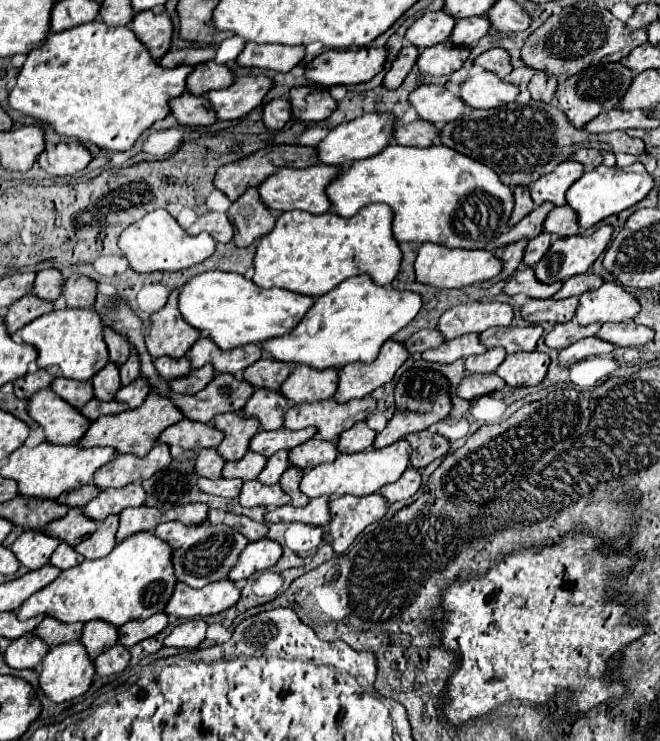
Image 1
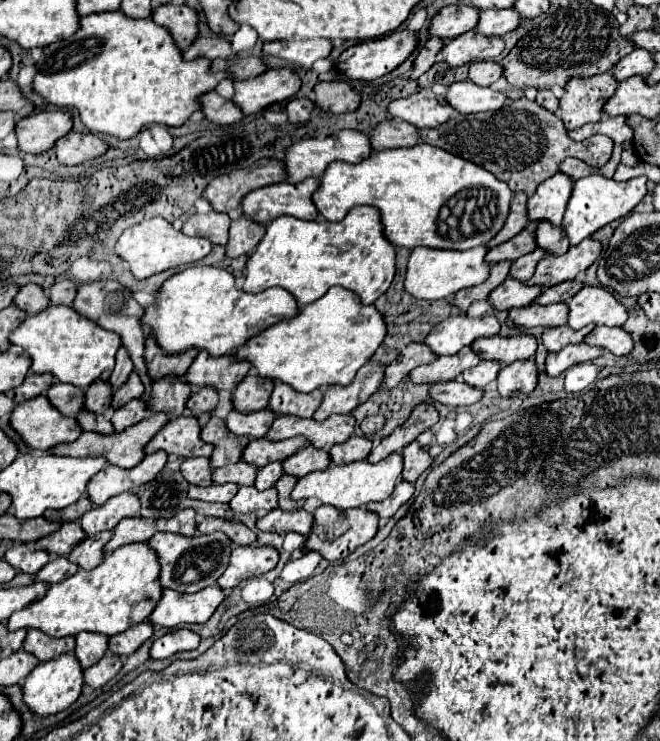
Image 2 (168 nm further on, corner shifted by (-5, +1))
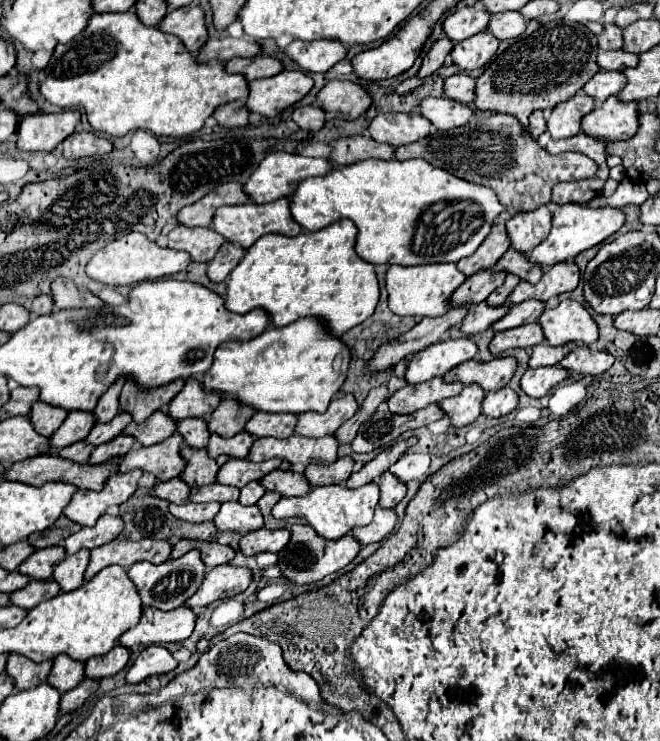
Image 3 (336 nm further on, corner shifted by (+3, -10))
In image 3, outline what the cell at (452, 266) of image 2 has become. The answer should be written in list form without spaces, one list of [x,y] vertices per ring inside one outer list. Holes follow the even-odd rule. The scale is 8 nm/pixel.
[[[429,264],[429,266],[389,266],[387,276],[389,308],[397,316],[429,316],[437,318],[447,312],[449,296],[465,282],[465,276],[455,268],[455,264]]]

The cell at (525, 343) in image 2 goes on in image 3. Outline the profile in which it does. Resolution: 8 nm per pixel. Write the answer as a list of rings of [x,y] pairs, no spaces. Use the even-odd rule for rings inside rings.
[[[493,358],[491,362],[477,362],[469,360],[465,364],[459,364],[451,372],[443,376],[445,382],[459,380],[463,386],[479,384],[485,392],[495,392],[513,378],[515,372],[515,360],[513,358]]]

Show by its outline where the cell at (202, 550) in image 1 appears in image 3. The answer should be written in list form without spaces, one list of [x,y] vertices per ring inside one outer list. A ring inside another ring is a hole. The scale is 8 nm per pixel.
[[[191,550],[185,556],[177,558],[177,560],[167,560],[159,566],[153,566],[149,562],[137,562],[127,570],[129,578],[133,580],[143,606],[151,606],[151,608],[159,608],[159,610],[173,610],[185,604],[185,600],[191,598],[191,594],[199,588],[199,584],[203,582],[203,574],[205,574],[205,566],[199,558],[199,552]]]

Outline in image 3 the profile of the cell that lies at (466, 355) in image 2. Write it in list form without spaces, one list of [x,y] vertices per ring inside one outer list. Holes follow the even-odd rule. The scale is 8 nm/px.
[[[433,378],[429,382],[423,384],[407,384],[405,388],[397,390],[389,400],[389,410],[393,414],[411,414],[417,412],[429,404],[439,404],[441,400],[449,398],[449,396],[457,396],[463,390],[461,382],[443,382],[443,378]]]

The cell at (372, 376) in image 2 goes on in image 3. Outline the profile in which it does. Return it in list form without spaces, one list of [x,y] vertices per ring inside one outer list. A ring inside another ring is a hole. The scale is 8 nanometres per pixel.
[[[351,394],[333,398],[329,408],[323,414],[317,412],[305,412],[297,416],[297,426],[295,434],[309,436],[309,438],[319,438],[327,434],[335,434],[341,424],[345,424],[353,414],[357,412],[357,402]]]

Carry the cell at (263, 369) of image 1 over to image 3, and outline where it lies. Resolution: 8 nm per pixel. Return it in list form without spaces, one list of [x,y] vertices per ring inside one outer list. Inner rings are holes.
[[[221,398],[221,404],[213,410],[213,414],[207,418],[207,428],[211,434],[219,434],[225,438],[231,438],[239,432],[243,432],[247,420],[255,414],[253,408],[239,404],[233,398]]]

